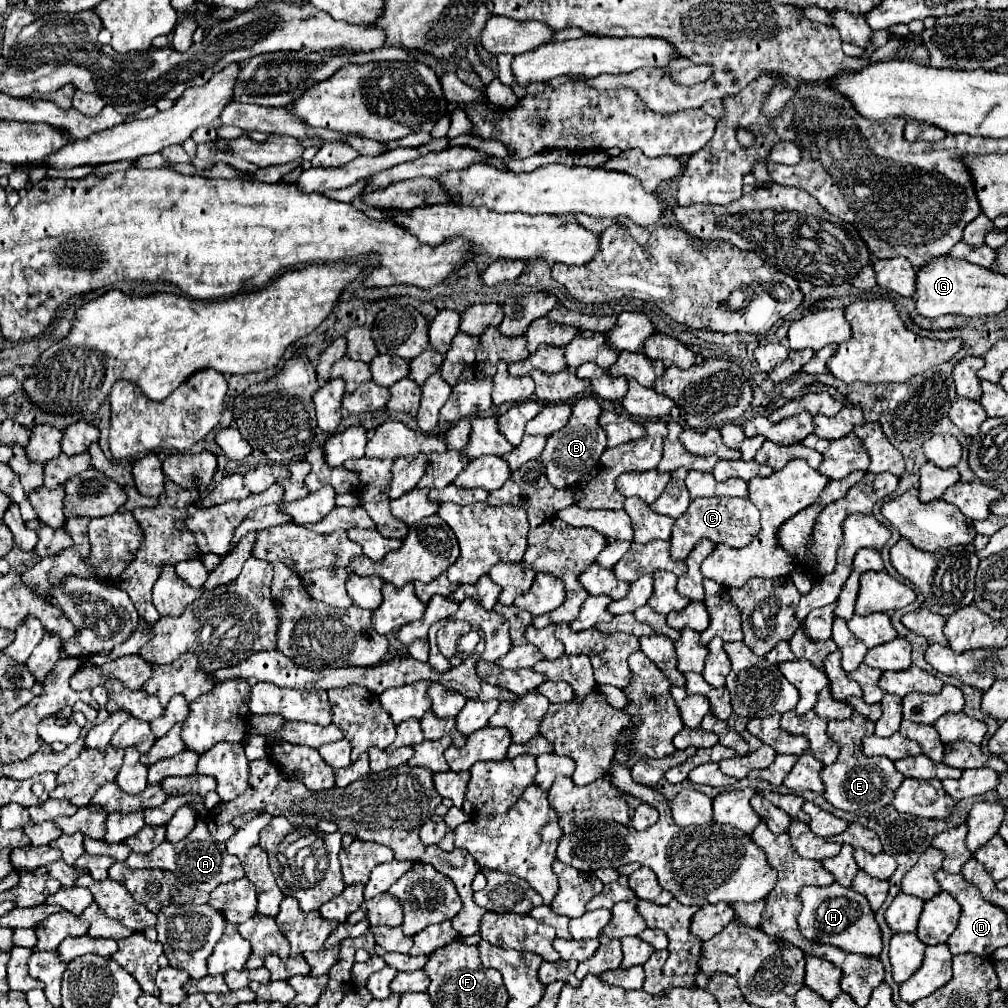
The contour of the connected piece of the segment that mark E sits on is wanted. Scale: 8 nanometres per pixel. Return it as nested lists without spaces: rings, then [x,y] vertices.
[[[853,713],[849,719],[843,721],[829,721],[827,733],[829,737],[839,743],[839,757],[833,765],[821,769],[821,781],[825,785],[825,799],[843,811],[879,811],[889,805],[895,797],[897,787],[903,783],[903,775],[895,769],[889,757],[865,757],[861,753],[861,741],[874,733],[875,723]]]

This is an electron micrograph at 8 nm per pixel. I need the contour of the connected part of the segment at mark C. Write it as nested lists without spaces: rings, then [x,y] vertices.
[[[701,497],[693,499],[689,509],[675,521],[671,535],[671,557],[675,561],[687,559],[691,549],[701,539],[711,539],[713,543],[725,543],[729,547],[745,547],[751,543],[753,535],[759,533],[759,511],[749,499],[741,497]]]

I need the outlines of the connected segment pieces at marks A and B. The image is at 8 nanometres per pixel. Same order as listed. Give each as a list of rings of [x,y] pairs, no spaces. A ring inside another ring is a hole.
[[[203,819],[197,821],[197,827],[183,841],[177,841],[177,843],[163,841],[163,845],[159,845],[157,849],[153,849],[151,853],[145,853],[145,855],[131,853],[125,863],[133,869],[167,869],[167,871],[175,873],[181,883],[195,887],[199,891],[209,891],[209,893],[221,883],[245,877],[245,871],[243,871],[239,859],[235,855],[227,853],[225,843],[219,843],[211,837]]]
[[[593,397],[577,399],[567,427],[561,433],[553,433],[551,437],[547,437],[547,445],[541,453],[541,459],[547,467],[547,479],[553,487],[575,485],[585,473],[589,473],[599,463],[599,457],[605,451],[605,433],[599,427],[599,415],[601,407]]]

